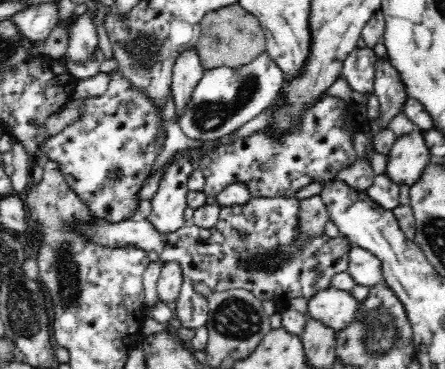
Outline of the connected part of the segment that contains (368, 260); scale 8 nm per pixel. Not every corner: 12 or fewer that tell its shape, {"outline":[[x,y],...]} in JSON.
{"outline":[[350,242],[346,273],[370,287],[384,282],[382,260]]}

